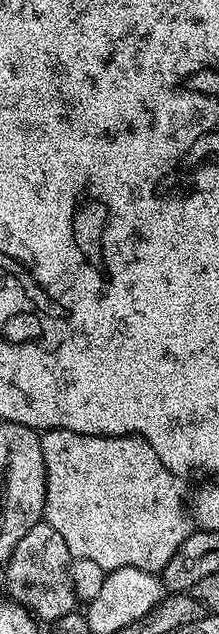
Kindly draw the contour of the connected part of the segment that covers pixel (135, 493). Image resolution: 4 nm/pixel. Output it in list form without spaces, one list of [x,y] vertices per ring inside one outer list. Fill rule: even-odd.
[[[44,431],[41,453],[45,457],[47,488],[43,519],[65,540],[69,553],[76,559],[94,561],[103,571],[122,567],[140,567],[161,573],[169,557],[181,549],[181,541],[193,530],[189,499],[183,496],[184,480],[157,457],[153,445],[138,435],[86,435],[72,431]]]

